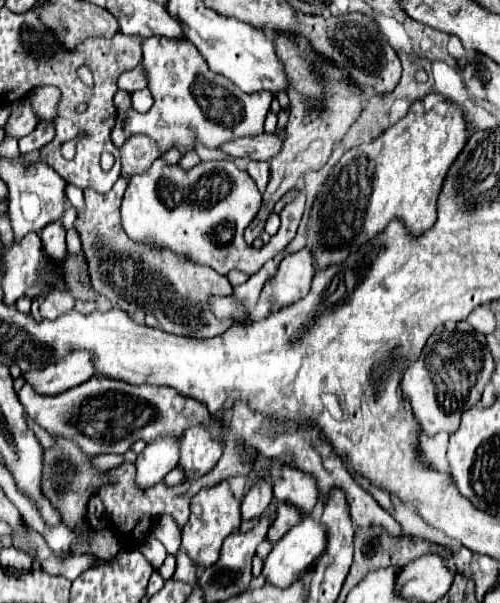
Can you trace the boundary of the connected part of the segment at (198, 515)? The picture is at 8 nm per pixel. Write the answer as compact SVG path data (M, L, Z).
M222 481L210 489L202 489L198 495L194 495L192 515L186 523L186 527L182 529L182 547L186 549L186 553L194 565L210 567L218 561L222 541L242 522L240 505L241 500L232 495L228 481Z

